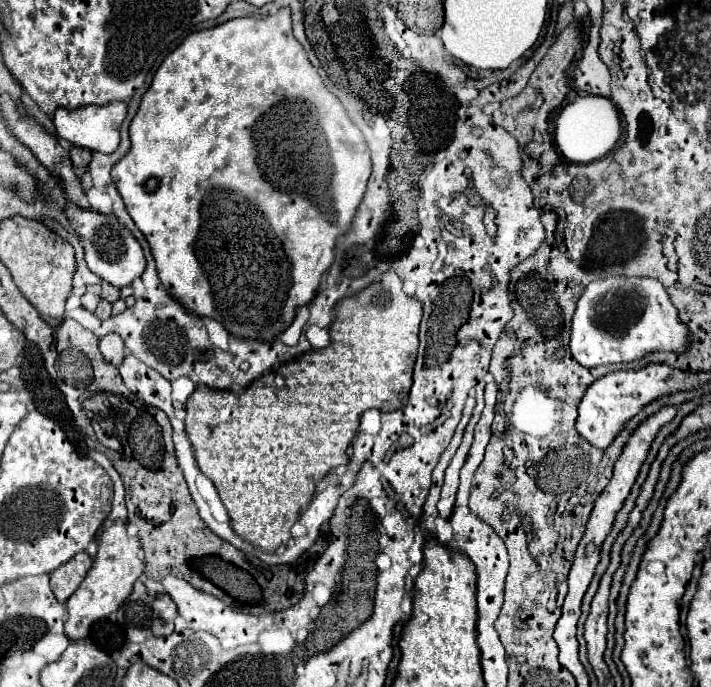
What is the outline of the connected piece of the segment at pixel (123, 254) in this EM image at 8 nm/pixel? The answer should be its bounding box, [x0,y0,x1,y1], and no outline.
[66,203,146,289]

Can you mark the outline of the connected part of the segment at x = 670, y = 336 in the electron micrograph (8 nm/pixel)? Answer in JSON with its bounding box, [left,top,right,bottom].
[570,277,690,367]

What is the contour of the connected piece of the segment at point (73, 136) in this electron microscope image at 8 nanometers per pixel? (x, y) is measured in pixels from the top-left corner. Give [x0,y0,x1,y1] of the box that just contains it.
[54,103,126,153]

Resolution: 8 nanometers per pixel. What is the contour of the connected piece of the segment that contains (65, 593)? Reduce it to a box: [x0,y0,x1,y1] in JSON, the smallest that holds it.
[50,551,92,603]

